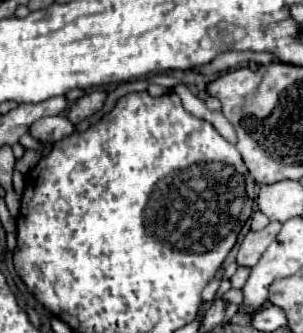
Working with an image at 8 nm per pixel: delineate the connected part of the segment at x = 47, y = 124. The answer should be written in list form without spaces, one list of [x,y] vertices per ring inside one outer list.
[[[65,115],[43,117],[43,119],[35,121],[35,125],[31,125],[29,133],[43,143],[55,143],[55,141],[61,141],[61,139],[69,137],[71,133],[75,133],[75,125]]]

